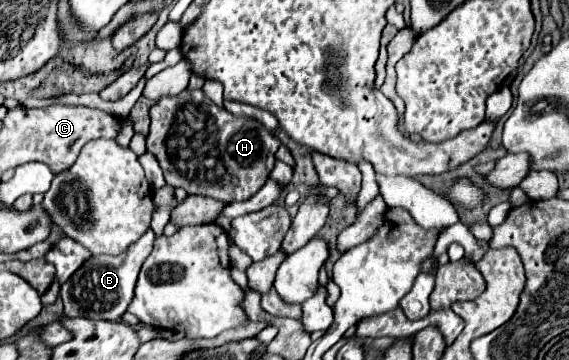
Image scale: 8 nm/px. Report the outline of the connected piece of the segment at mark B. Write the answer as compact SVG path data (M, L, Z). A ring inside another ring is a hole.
M145 232L145 236L141 236L141 240L129 246L121 256L91 256L65 284L61 284L61 300L65 306L63 314L71 318L83 316L91 320L119 320L133 300L137 274L153 248L153 240L155 234Z

